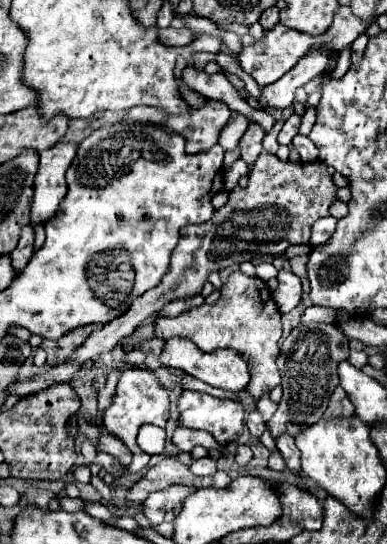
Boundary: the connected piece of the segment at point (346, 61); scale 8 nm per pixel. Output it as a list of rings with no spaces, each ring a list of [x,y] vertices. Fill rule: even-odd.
[[[345,49],[339,53],[337,67],[331,71],[331,77],[343,77],[343,73],[349,69],[349,65],[351,65],[351,49]]]

